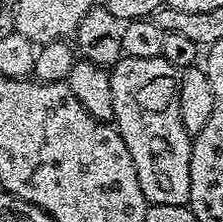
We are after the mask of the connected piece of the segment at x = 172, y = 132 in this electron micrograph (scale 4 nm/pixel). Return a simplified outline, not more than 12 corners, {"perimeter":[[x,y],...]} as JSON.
{"perimeter":[[112,66],[113,121],[149,205],[188,205],[179,70]]}

